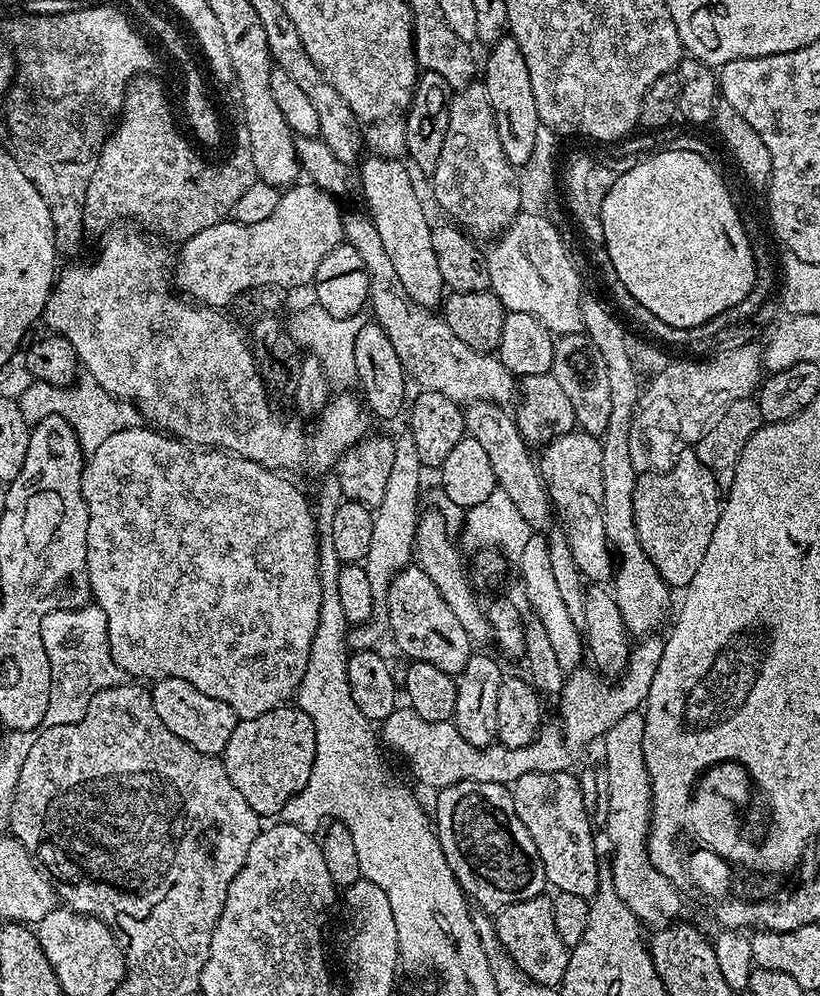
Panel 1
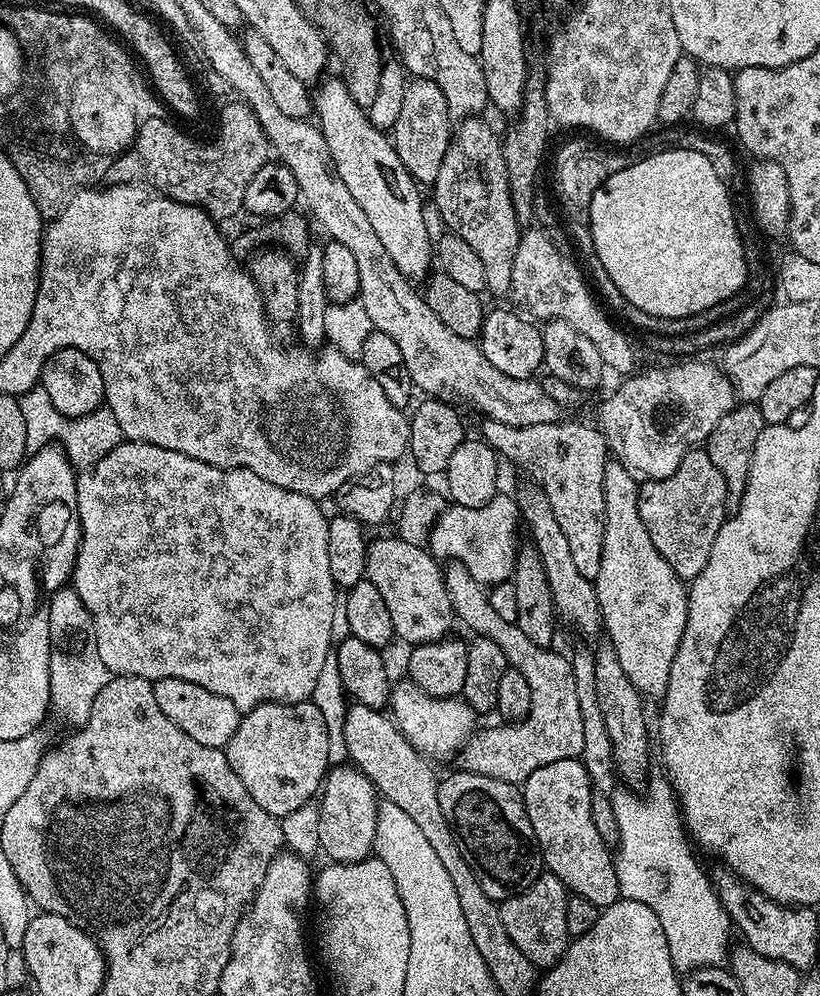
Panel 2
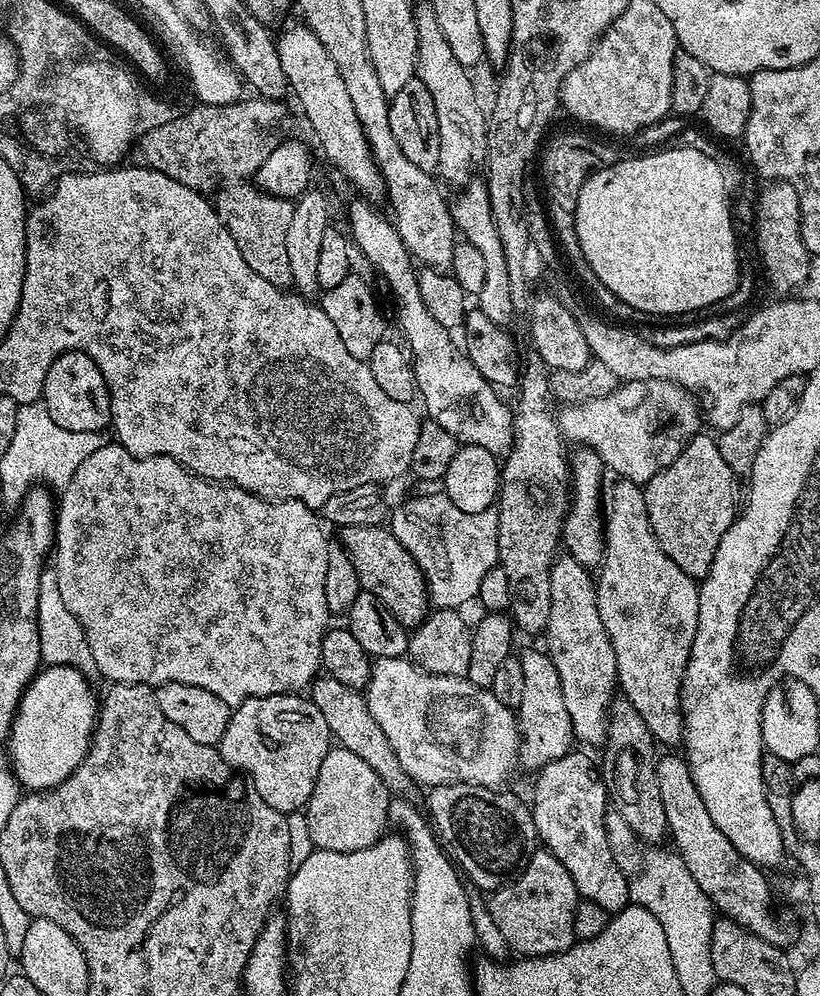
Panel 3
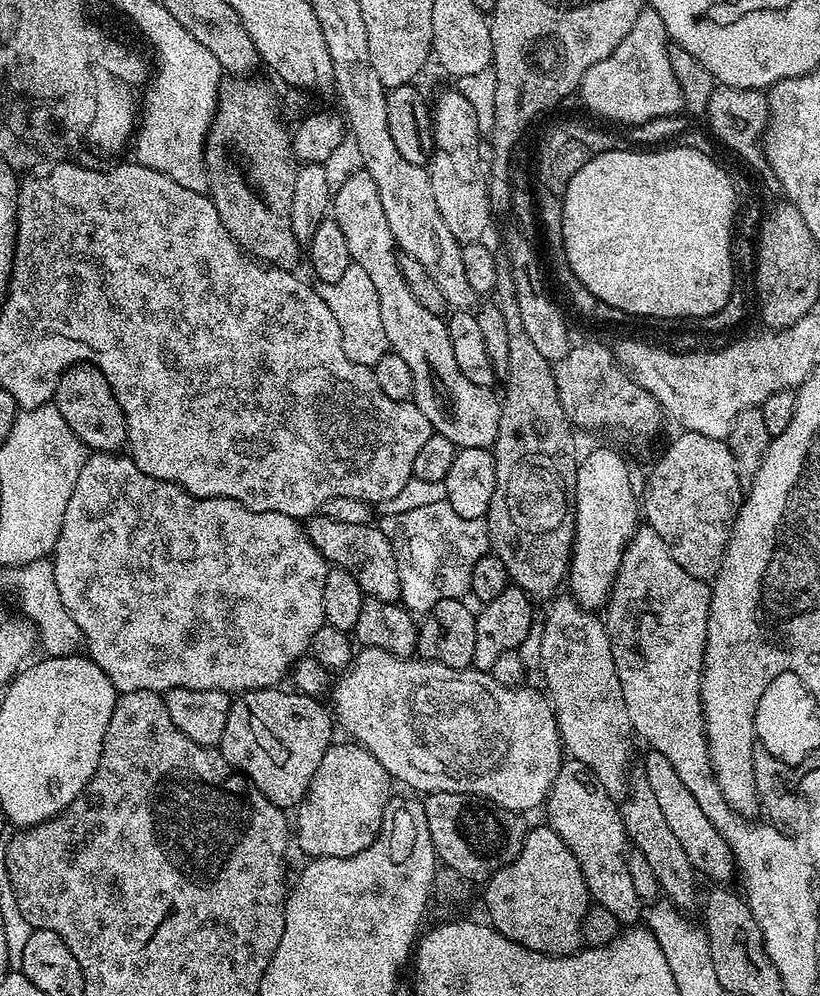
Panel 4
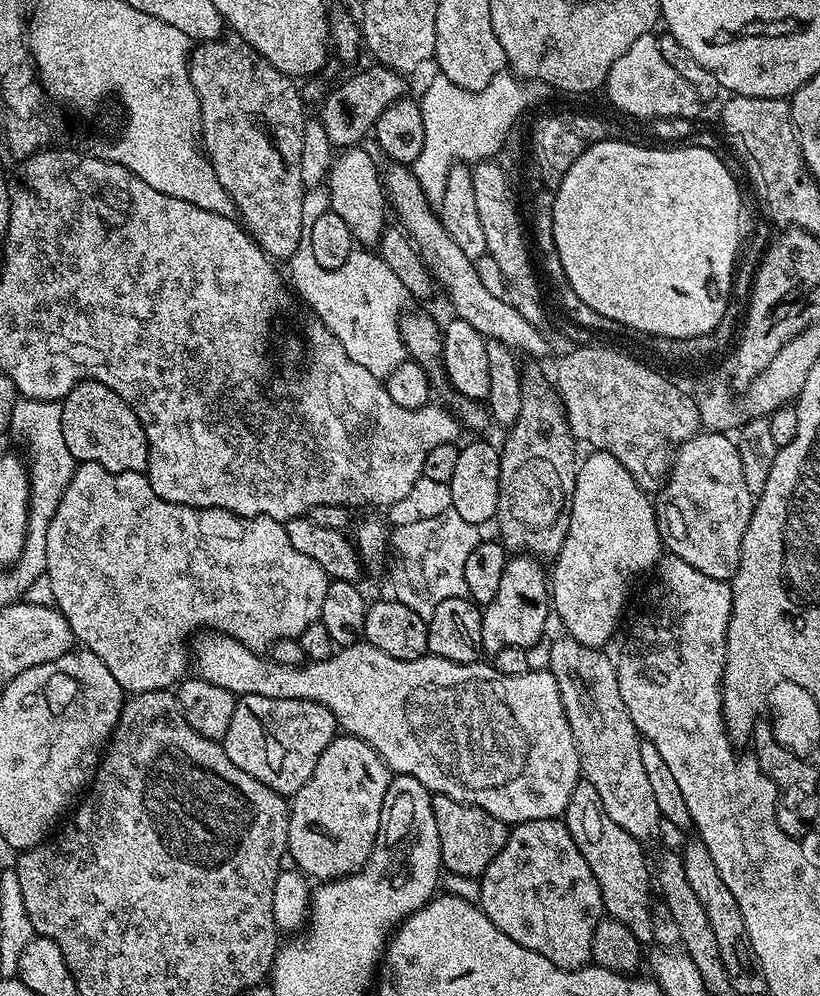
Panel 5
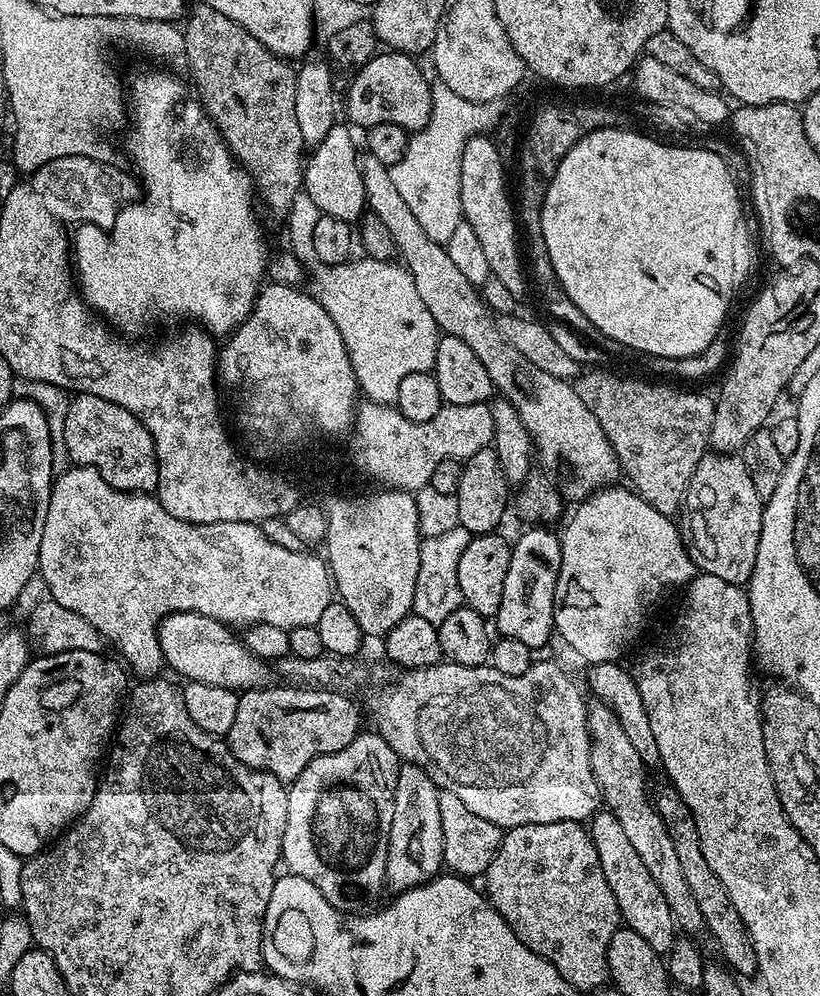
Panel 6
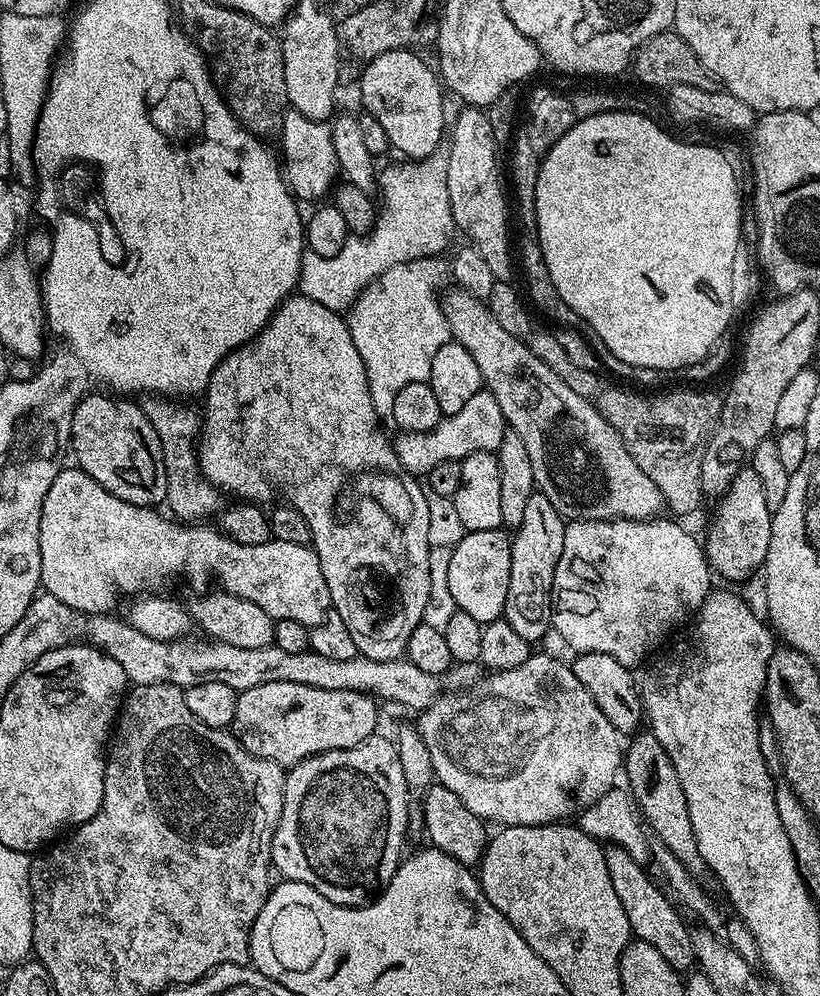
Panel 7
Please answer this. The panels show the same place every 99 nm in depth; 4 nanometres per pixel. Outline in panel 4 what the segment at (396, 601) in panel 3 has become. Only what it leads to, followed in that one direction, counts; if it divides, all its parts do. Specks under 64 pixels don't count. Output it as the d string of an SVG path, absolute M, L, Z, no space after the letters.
M317 514L307 517L304 533L308 535L313 546L323 554L329 565L354 574L365 597L372 597L386 603L401 599L394 551L379 526L373 526L371 523L354 526L351 522L334 522Z

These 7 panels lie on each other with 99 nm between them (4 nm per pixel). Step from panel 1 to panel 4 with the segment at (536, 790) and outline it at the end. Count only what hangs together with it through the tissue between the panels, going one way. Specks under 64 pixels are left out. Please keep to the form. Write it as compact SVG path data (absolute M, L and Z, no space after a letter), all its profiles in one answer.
M568 758L558 770L558 778L546 801L547 808L547 827L553 828L558 834L558 838L562 838L562 842L566 842L570 854L574 854L574 858L578 858L578 866L582 866L582 878L586 878L591 903L610 910L610 914L614 914L614 918L621 926L635 925L639 921L636 920L639 916L641 919L642 905L627 869L630 841L624 829L624 819L620 816L620 808L614 797L604 789L602 782L598 782L598 778L587 766Z

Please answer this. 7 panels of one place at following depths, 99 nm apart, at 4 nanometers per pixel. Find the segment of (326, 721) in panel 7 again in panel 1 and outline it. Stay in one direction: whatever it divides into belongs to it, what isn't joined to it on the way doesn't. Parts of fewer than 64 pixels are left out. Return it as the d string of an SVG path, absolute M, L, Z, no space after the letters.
M281 706L266 714L258 714L258 718L237 719L234 734L230 734L230 742L226 742L222 753L226 774L230 774L230 782L234 782L242 798L250 802L261 818L275 817L282 806L286 806L286 802L290 802L290 798L294 798L294 794L298 794L298 790L310 782L310 770L314 770L315 742L316 731L314 722L310 722L310 714L295 706Z

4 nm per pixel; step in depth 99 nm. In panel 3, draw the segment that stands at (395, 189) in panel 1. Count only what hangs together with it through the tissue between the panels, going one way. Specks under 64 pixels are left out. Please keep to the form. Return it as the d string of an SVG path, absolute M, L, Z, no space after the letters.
M295 22L284 33L279 33L276 49L278 59L282 61L282 70L286 70L286 78L291 95L296 95L324 156L340 168L340 172L357 188L359 195L365 200L380 202L385 199L384 179L372 157L370 146L366 142L366 134L362 130L362 122L358 122L358 113L354 110L354 102L350 102L350 94L342 83L342 74L338 74L338 66L334 66L334 58L326 54L326 46L318 42L316 35L309 30L307 24Z

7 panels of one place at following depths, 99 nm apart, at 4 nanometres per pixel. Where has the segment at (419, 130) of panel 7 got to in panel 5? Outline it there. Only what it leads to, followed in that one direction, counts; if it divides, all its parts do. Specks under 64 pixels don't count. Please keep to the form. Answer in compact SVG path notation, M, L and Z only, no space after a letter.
M373 63L372 68L364 68L357 76L341 79L336 88L324 100L318 112L318 118L324 123L324 129L333 146L343 150L359 145L364 135L373 131L377 118L395 100L405 95L404 80L401 73L385 68L384 65Z

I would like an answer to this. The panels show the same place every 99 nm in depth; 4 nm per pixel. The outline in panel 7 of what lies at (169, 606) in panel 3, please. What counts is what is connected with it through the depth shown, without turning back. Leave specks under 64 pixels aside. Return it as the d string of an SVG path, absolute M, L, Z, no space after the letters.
M64 466L64 467L61 467L61 470L60 470L60 473L59 473L59 474L57 474L57 476L56 476L56 477L55 477L55 478L54 478L54 486L50 486L50 490L49 490L49 491L48 491L48 493L47 493L47 494L46 494L46 502L42 502L42 522L41 522L41 523L40 523L40 529L39 529L39 530L38 530L38 546L39 546L39 547L40 547L40 553L41 553L41 554L42 554L42 570L41 570L41 571L40 571L40 583L41 583L41 585L42 585L42 588L43 588L43 591L44 591L44 592L45 592L45 593L47 593L47 595L49 595L49 596L53 596L53 597L54 597L54 598L58 598L58 602L62 602L62 603L63 603L63 604L65 604L65 605L66 605L66 606L70 606L70 607L71 607L71 608L72 608L72 611L73 611L73 612L75 612L75 613L77 613L77 614L108 614L108 613L111 613L111 612L112 612L112 611L113 611L113 609L115 609L115 608L112 608L112 607L114 607L114 606L115 606L115 604L116 604L116 603L118 603L118 602L119 602L119 600L120 600L120 596L128 596L128 597L127 597L127 598L132 598L132 597L135 597L135 596L136 596L136 595L137 595L137 594L140 594L140 593L143 593L143 592L144 592L144 591L145 591L145 588L144 588L144 584L143 584L143 582L142 582L142 581L140 581L140 579L144 579L144 580L156 580L156 579L158 579L158 578L159 578L159 576L160 576L160 571L162 571L162 570L163 570L163 568L164 568L164 564L165 564L165 566L166 566L166 567L168 567L168 569L166 569L166 570L165 570L165 572L164 572L164 576L165 576L165 578L166 578L166 579L168 579L168 580L172 580L172 579L174 579L174 578L175 578L175 576L185 576L185 578L186 578L186 579L188 579L188 580L189 580L189 582L190 582L190 583L192 583L192 584L193 584L193 586L194 586L194 587L196 587L196 588L200 588L200 589L196 589L196 590L204 590L204 589L207 589L207 588L208 588L208 587L209 587L209 584L208 584L208 579L210 579L210 578L211 578L211 576L213 576L213 578L214 578L214 579L216 579L216 580L217 580L217 582L218 582L218 583L220 583L220 584L217 584L217 585L219 585L219 587L220 587L220 588L221 588L221 589L223 589L223 591L226 591L226 592L229 592L229 593L230 593L230 594L234 594L234 595L235 595L235 596L237 596L237 597L238 597L238 598L244 598L244 599L245 599L245 600L246 600L246 602L254 602L254 606L262 606L262 610L266 610L266 614L270 614L270 615L271 615L271 616L272 616L272 619L273 619L273 620L275 620L275 621L277 621L277 620L285 620L285 619L286 619L286 618L294 618L294 622L302 622L302 623L303 623L303 624L305 624L305 626L307 626L307 627L308 627L308 628L309 628L309 630L311 630L311 628L313 628L313 627L314 627L314 626L318 626L318 622L322 622L322 618L326 618L326 614L327 614L327 613L328 613L328 611L330 611L330 609L331 609L331 608L332 608L332 599L331 599L331 598L330 598L330 590L326 590L326 578L322 578L322 566L321 566L321 565L320 565L320 563L319 563L319 562L318 562L318 558L317 558L317 557L316 557L316 554L315 554L315 552L313 552L313 551L312 551L312 549L311 549L311 547L309 547L309 546L294 546L294 542L282 542L282 541L281 541L281 540L273 540L273 539L271 539L271 540L267 540L267 541L266 541L266 542L262 542L262 546L246 546L246 545L245 545L245 544L243 544L243 543L242 543L242 542L234 542L234 541L233 541L233 540L232 540L232 539L231 539L231 538L230 538L230 537L228 537L228 535L226 535L226 534L225 534L225 533L224 533L224 532L221 532L221 531L220 531L220 529L219 529L219 527L216 527L216 526L212 526L212 528L207 528L207 527L208 527L208 526L209 526L209 525L208 525L208 524L207 524L207 523L204 523L204 522L177 522L177 521L176 521L176 520L175 520L175 519L172 519L172 518L168 518L168 521L166 521L166 522L165 522L165 524L164 524L164 528L165 528L165 530L166 530L166 531L168 531L168 532L169 532L169 534L170 534L170 535L172 535L172 544L168 544L168 545L166 545L166 546L165 546L165 548L164 548L164 528L163 528L163 526L162 526L162 525L160 525L160 523L162 523L162 522L163 522L163 520L164 520L164 516L163 516L163 514L162 514L162 513L160 513L160 510L157 510L157 509L156 509L156 508L155 508L155 507L150 507L150 508L143 508L143 507L142 507L142 506L138 506L138 505L137 505L137 504L131 504L131 503L130 503L130 502L122 502L122 498L118 498L118 497L117 497L117 496L115 496L115 495L114 495L114 494L110 494L110 490L106 490L106 489L105 489L105 488L103 488L103 487L102 487L102 486L101 486L101 484L99 484L99 483L98 483L98 482L94 482L94 478L90 478L90 474L86 474L86 473L85 473L85 472L83 472L83 470L82 470L82 469L80 469L80 467L78 467L78 466L71 466L71 467L72 467L72 468L68 468L68 466Z

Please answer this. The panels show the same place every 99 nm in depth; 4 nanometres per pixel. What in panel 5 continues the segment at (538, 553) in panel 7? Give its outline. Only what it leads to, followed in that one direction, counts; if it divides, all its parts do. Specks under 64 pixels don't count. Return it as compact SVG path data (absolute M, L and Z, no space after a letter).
M513 555L506 570L502 570L498 591L490 603L483 605L480 614L484 652L494 654L506 650L506 646L532 650L544 636L548 616L550 620L550 580L545 565L534 556Z

